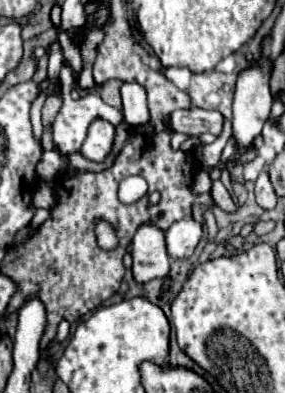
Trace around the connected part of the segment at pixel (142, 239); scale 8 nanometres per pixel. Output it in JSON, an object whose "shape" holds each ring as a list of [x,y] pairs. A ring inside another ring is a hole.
{"shape":[[[153,221],[141,223],[131,243],[133,277],[137,283],[147,283],[157,277],[167,277],[171,259],[165,249],[165,231]]]}

